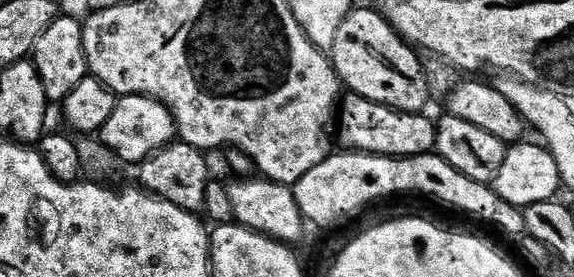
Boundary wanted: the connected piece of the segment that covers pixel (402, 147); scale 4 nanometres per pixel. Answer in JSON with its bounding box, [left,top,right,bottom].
[337,94,436,156]

